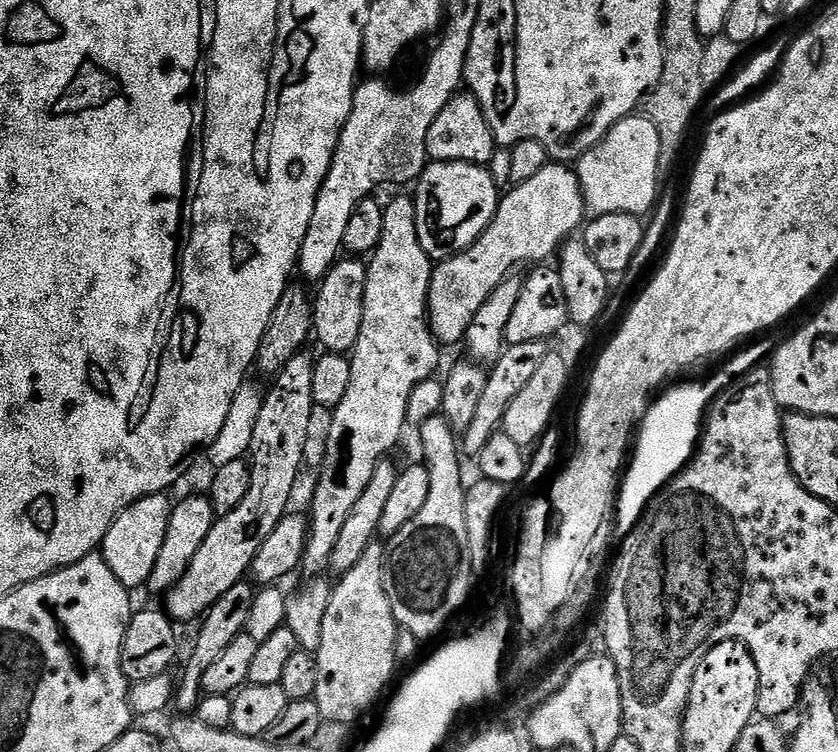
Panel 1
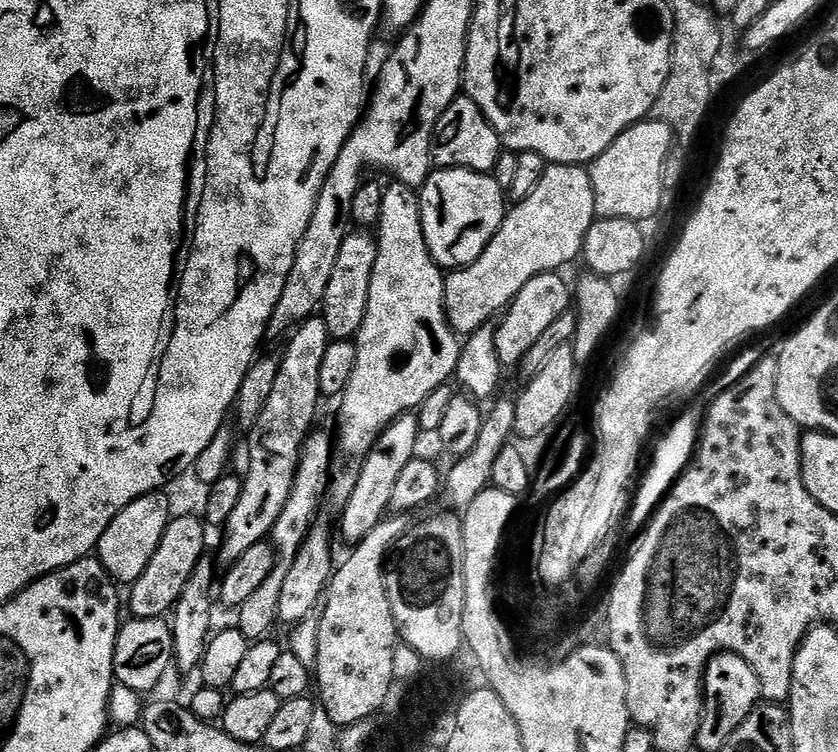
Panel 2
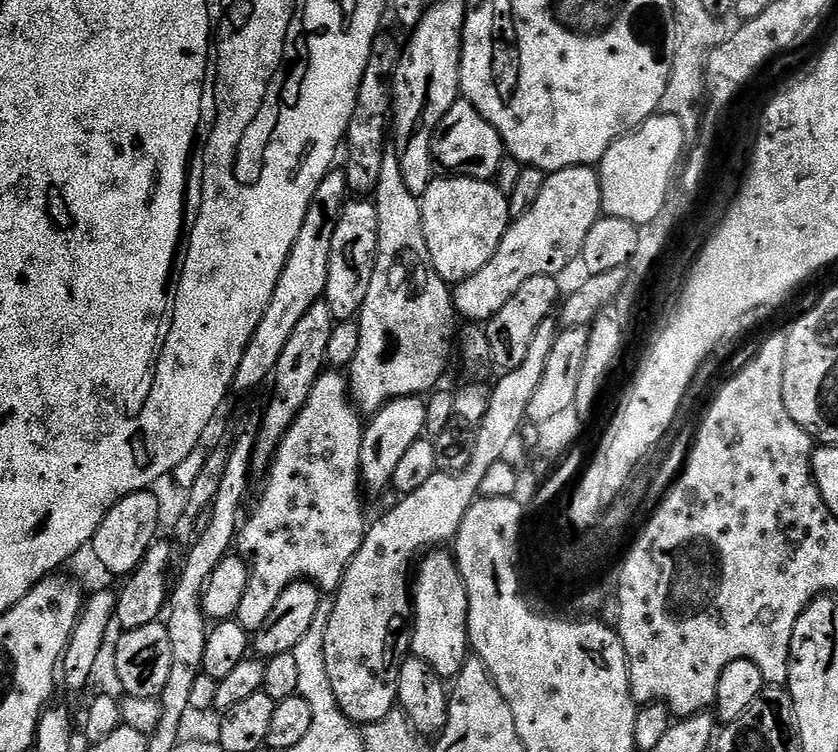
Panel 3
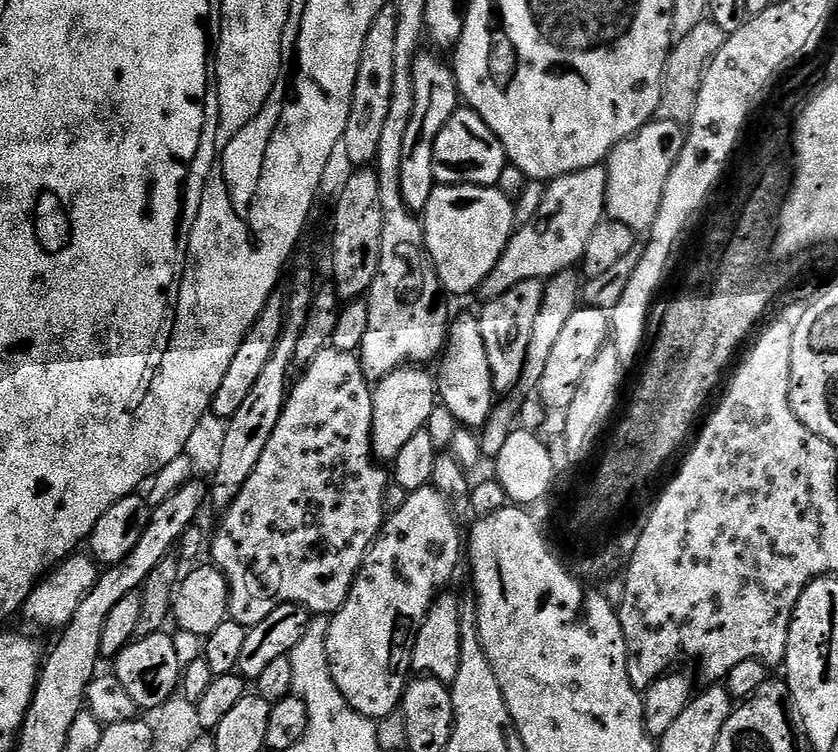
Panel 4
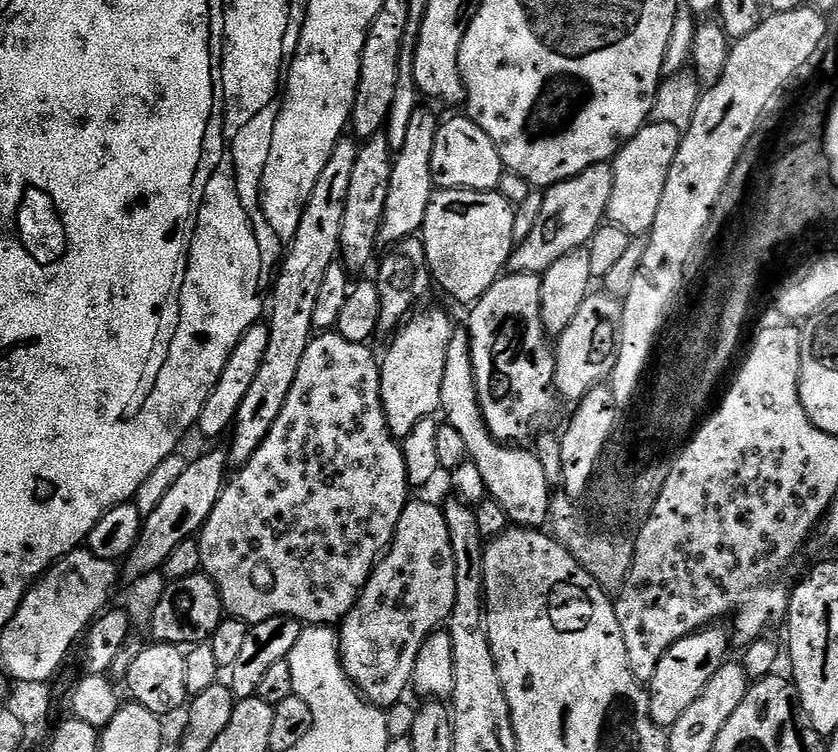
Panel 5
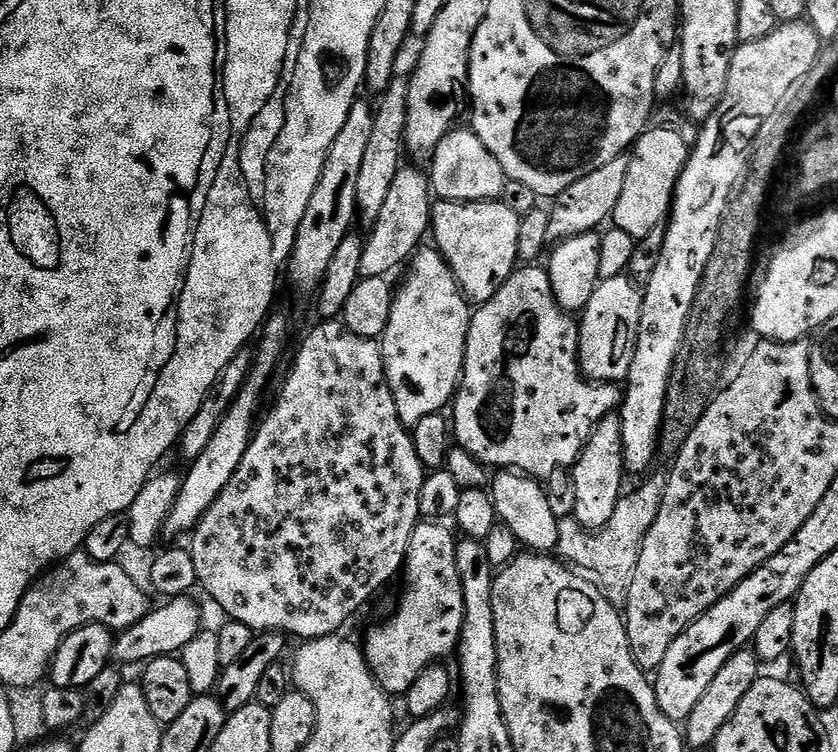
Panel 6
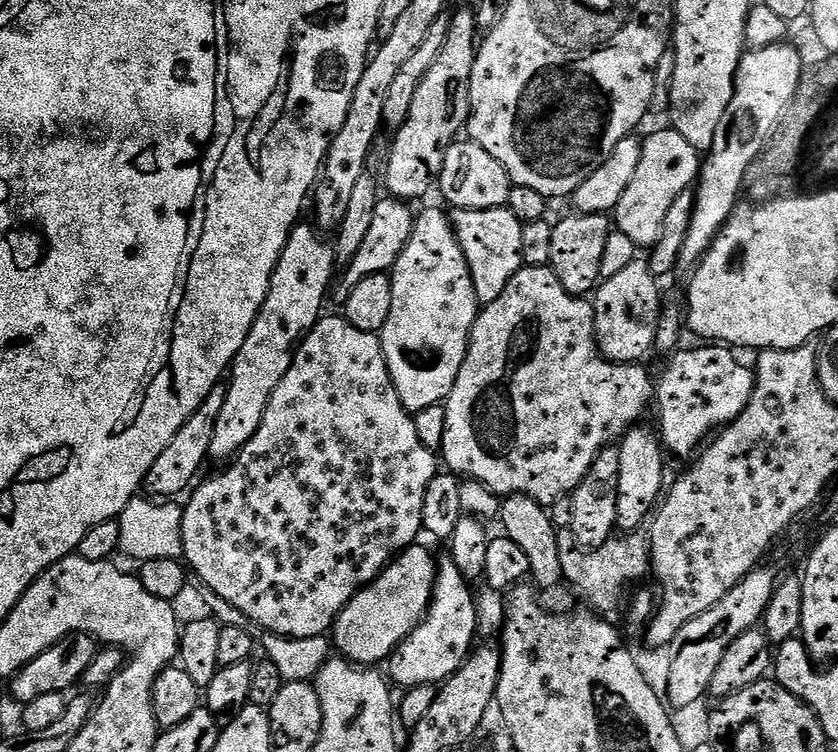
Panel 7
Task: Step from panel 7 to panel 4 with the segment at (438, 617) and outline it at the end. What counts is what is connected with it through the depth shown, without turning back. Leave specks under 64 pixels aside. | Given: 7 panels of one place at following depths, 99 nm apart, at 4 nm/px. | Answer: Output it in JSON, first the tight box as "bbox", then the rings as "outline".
{"bbox":[326,486,462,722],"outline":[[[429,486],[420,488],[417,492],[407,493],[403,499],[404,505],[393,516],[391,513],[385,519],[384,525],[380,527],[380,533],[376,535],[376,541],[372,543],[372,549],[366,554],[366,558],[350,586],[350,594],[346,598],[346,602],[329,619],[328,637],[326,638],[326,654],[328,655],[330,674],[334,678],[338,690],[342,690],[342,698],[346,698],[346,702],[350,706],[354,706],[354,710],[358,710],[358,714],[362,714],[366,718],[377,722],[386,719],[388,715],[394,714],[399,709],[400,699],[404,696],[404,687],[408,684],[410,673],[412,672],[412,651],[414,650],[416,635],[420,633],[422,622],[426,618],[428,611],[432,609],[432,604],[435,602],[437,595],[447,589],[444,587],[451,582],[452,575],[455,574],[460,560],[462,564],[462,532],[460,536],[459,530],[456,529],[459,528],[458,522],[450,514],[442,494],[438,494],[435,488]]]}

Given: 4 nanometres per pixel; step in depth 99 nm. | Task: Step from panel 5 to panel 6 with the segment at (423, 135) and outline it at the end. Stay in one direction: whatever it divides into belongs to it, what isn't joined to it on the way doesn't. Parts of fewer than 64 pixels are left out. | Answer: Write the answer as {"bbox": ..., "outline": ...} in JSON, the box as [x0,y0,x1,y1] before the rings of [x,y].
{"bbox":[361,166,434,277],"outline":[[[401,166],[398,174],[394,174],[390,195],[382,206],[382,214],[378,214],[378,222],[367,233],[362,254],[361,277],[388,276],[399,264],[404,266],[411,261],[412,255],[425,243],[429,235],[433,203],[434,193],[429,177],[425,173],[423,176],[416,168]]]}

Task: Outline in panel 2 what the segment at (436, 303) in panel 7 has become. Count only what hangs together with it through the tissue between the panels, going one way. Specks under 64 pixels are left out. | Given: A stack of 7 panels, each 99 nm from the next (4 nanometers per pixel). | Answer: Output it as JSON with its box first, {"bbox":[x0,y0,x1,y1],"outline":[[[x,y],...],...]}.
{"bbox":[339,415,422,546],"outline":[[[415,415],[400,416],[392,423],[382,435],[368,457],[362,461],[358,486],[354,486],[354,494],[350,494],[350,502],[339,513],[340,526],[344,534],[344,540],[348,546],[355,546],[378,526],[390,512],[390,497],[394,486],[398,483],[398,477],[402,475],[403,468],[411,460],[417,459],[416,447],[420,444],[422,431]]]}

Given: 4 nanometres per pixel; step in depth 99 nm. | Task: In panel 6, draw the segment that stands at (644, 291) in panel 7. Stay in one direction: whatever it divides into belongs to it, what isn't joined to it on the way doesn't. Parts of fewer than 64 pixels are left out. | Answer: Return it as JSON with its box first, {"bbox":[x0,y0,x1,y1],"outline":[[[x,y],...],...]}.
{"bbox":[579,274,644,382],"outline":[[[625,274],[601,280],[594,290],[594,298],[579,317],[580,371],[593,382],[624,382],[634,360],[638,326],[642,318],[644,294],[641,285]]]}

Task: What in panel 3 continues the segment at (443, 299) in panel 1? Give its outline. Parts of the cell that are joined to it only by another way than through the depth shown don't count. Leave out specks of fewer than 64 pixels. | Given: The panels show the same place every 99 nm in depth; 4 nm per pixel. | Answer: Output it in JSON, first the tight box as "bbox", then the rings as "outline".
{"bbox":[451,166,602,322],"outline":[[[574,166],[566,170],[551,173],[542,186],[542,194],[538,194],[538,202],[526,210],[526,214],[515,217],[509,223],[506,234],[490,262],[478,270],[478,274],[470,274],[470,278],[461,280],[451,289],[452,305],[456,308],[457,317],[464,322],[487,322],[518,294],[518,289],[530,278],[539,276],[559,277],[572,263],[580,260],[580,251],[586,242],[586,234],[590,234],[590,226],[602,215],[600,206],[600,173],[592,166]]]}

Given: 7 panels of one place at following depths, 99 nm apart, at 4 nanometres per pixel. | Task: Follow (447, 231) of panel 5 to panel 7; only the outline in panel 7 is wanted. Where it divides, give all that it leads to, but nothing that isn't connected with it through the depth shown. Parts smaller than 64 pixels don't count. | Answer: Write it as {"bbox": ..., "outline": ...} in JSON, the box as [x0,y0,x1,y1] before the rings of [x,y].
{"bbox":[451,206,524,305],"outline":[[[507,206],[491,208],[490,210],[457,208],[451,213],[451,217],[452,229],[456,232],[458,242],[462,246],[462,252],[466,254],[466,262],[470,266],[476,297],[480,300],[481,305],[494,302],[494,298],[498,298],[498,294],[502,294],[502,290],[506,290],[510,278],[514,278],[514,274],[519,272],[524,264],[522,258],[522,230],[524,225],[520,223],[518,218],[514,218],[514,214]]]}

